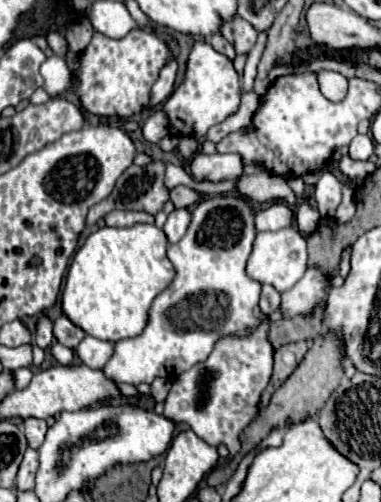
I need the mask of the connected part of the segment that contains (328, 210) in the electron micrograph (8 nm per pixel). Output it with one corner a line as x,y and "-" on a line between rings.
330,170
320,172
320,178
314,190
314,200
322,218
332,218
336,214
336,208
342,202
342,186

